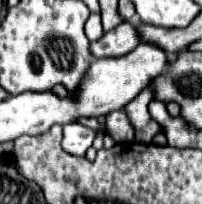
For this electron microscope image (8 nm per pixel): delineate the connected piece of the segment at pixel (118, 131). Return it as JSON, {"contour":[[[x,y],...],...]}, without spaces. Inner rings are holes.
{"contour":[[[125,109],[121,111],[113,111],[105,117],[105,131],[107,135],[113,137],[115,143],[129,143],[135,141],[135,129],[125,113]]]}

